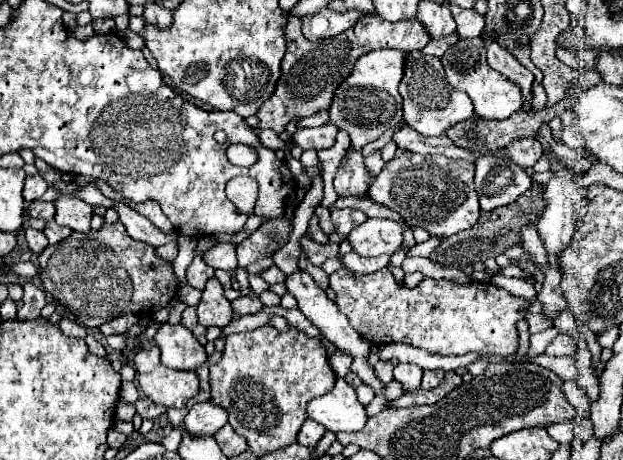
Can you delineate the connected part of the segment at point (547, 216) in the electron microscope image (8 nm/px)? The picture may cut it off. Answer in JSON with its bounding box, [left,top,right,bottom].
[534,134,588,272]

